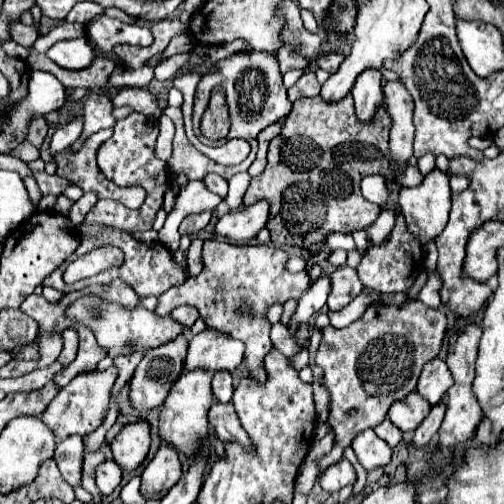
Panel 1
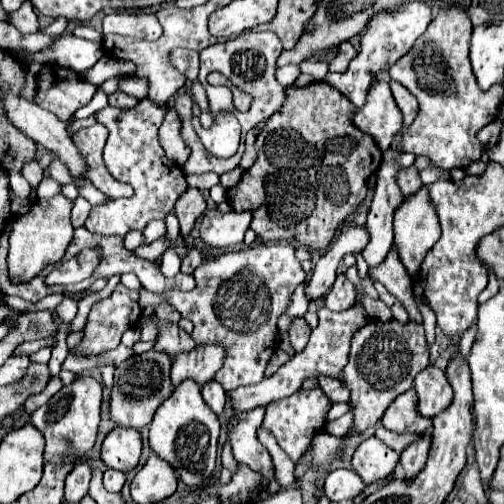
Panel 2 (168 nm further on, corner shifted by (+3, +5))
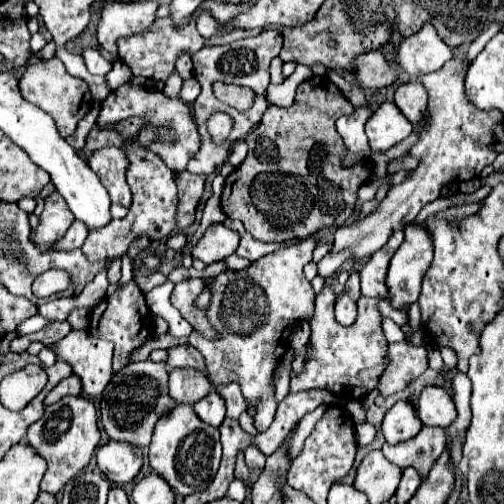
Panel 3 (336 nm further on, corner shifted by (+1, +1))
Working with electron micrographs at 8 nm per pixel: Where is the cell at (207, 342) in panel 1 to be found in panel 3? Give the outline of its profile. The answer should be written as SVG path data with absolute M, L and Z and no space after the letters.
M172 369L170 371L170 397L176 403L196 403L210 391L210 381L204 371Z

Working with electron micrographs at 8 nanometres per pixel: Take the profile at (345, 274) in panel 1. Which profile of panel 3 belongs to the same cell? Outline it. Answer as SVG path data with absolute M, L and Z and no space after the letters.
M346 293L336 299L336 321L340 325L352 325L356 321L356 301L352 301Z

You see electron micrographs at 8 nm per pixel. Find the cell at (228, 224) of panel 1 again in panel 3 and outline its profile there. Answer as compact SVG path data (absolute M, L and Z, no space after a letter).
M214 223L206 229L202 239L194 245L192 257L198 257L206 265L210 265L214 261L222 261L222 259L230 257L232 253L236 253L238 243L240 243L238 231L228 229L222 223Z

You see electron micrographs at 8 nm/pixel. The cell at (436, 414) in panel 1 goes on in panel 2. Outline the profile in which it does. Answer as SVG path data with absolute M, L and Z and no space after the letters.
M430 433L420 435L414 445L408 445L402 455L400 455L400 465L404 469L404 481L410 483L414 481L414 477L422 471L422 467L426 465L426 457L428 457L428 449L430 449Z

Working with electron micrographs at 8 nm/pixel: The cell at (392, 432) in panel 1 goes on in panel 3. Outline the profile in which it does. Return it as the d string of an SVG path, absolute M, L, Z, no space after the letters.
M422 427L420 433L404 443L396 443L396 445L388 445L384 443L382 453L388 461L392 461L398 467L414 467L420 477L424 479L432 467L432 463L440 457L440 453L446 447L446 433L444 429L436 429L436 427Z

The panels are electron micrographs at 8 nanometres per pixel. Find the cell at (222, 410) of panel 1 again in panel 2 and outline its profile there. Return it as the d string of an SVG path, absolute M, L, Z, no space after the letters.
M260 405L252 411L236 415L238 425L232 429L232 433L228 433L228 439L232 443L232 451L234 451L236 461L244 463L252 471L260 473L262 475L262 487L270 495L274 495L274 493L284 491L286 487L280 487L280 483L276 481L270 455L266 453L266 449L262 449L262 443L258 443L258 437L256 437L256 429L262 425L264 413L266 413L266 407Z

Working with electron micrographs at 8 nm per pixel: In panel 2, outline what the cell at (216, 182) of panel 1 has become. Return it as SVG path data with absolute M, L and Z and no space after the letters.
M206 173L206 175L186 175L186 181L190 187L196 189L210 189L212 185L220 183L220 177L214 173Z

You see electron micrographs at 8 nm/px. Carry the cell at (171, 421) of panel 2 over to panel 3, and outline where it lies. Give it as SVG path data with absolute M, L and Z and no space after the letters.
M176 405L172 413L166 413L156 423L148 451L150 467L170 483L174 493L186 497L208 489L218 471L220 457L222 457L220 431L212 425L204 425L204 421L196 417L192 405Z

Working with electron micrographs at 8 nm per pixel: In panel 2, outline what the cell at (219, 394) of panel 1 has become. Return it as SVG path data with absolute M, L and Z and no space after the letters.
M208 381L208 383L202 387L202 399L206 401L206 405L208 405L216 415L220 415L222 409L224 409L224 403L226 403L226 391L222 389L222 385L218 385L218 381Z

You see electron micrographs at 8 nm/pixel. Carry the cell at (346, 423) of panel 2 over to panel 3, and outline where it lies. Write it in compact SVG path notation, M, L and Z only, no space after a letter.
M356 423L354 425L354 433L356 433L356 443L360 447L368 445L374 441L374 435L376 435L376 429L370 425L370 423Z

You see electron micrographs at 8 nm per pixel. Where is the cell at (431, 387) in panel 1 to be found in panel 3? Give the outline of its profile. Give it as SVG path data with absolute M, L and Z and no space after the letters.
M428 385L422 389L416 403L418 417L424 425L446 429L456 419L456 407L446 387Z

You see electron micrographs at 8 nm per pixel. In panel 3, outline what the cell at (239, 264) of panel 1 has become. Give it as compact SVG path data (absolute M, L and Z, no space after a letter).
M302 239L296 245L282 247L276 253L260 257L242 271L228 269L208 283L212 293L206 317L218 331L218 339L200 337L190 333L188 343L196 347L204 361L206 373L214 389L228 383L238 383L248 405L256 405L254 427L262 433L270 427L276 413L274 391L270 387L272 373L280 357L290 347L290 333L298 321L310 319L314 313L314 291L304 277L302 267L312 261L316 239Z

